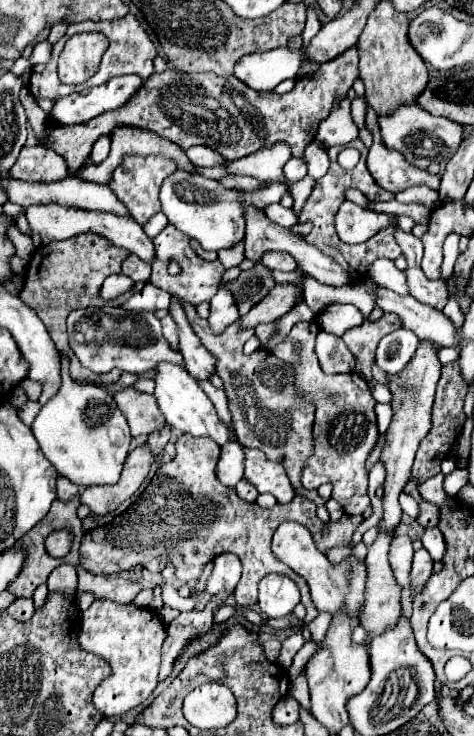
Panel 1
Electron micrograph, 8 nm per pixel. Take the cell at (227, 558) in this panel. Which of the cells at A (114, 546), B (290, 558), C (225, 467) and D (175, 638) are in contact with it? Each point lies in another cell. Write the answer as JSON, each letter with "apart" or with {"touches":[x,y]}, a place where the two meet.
{"A":{"touches":[240,564]},"B":"apart","C":"apart","D":{"touches":[222,592]}}

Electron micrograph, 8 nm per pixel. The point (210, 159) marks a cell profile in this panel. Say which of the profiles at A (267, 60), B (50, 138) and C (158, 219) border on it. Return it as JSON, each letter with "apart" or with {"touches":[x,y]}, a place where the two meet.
{"A":"apart","B":{"touches":[212,148]},"C":"apart"}

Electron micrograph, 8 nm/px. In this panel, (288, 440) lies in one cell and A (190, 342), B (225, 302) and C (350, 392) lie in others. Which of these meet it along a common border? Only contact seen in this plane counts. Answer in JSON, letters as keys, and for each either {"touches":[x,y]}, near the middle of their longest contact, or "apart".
{"A":{"touches":[198,336]},"B":{"touches":[222,331]},"C":{"touches":[313,444]}}

